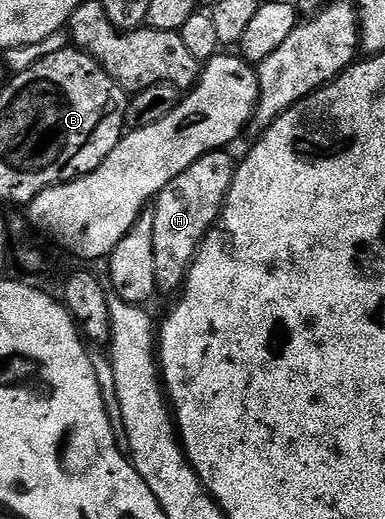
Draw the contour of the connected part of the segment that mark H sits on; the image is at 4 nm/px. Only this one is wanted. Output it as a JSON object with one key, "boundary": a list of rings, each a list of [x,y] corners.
{"boundary":[[[227,151],[205,154],[201,159],[197,159],[197,163],[185,167],[185,171],[181,171],[181,175],[177,175],[177,179],[173,179],[169,183],[169,187],[165,187],[159,192],[159,196],[154,198],[153,260],[157,266],[157,283],[162,292],[173,292],[172,294],[174,294],[186,281],[187,272],[191,269],[191,261],[195,257],[200,243],[207,238],[207,232],[215,226],[215,221],[221,215],[237,168],[236,158],[231,158],[229,154],[230,152]]]}

